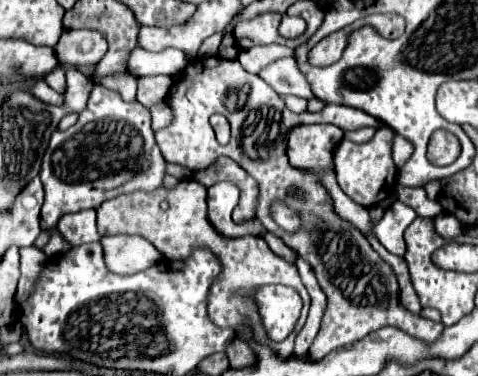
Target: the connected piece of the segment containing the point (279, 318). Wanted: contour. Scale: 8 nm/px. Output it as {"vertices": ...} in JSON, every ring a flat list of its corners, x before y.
{"vertices":[[263,286,257,292,257,308,269,338,281,342,295,328,301,312,301,296,287,286]]}

